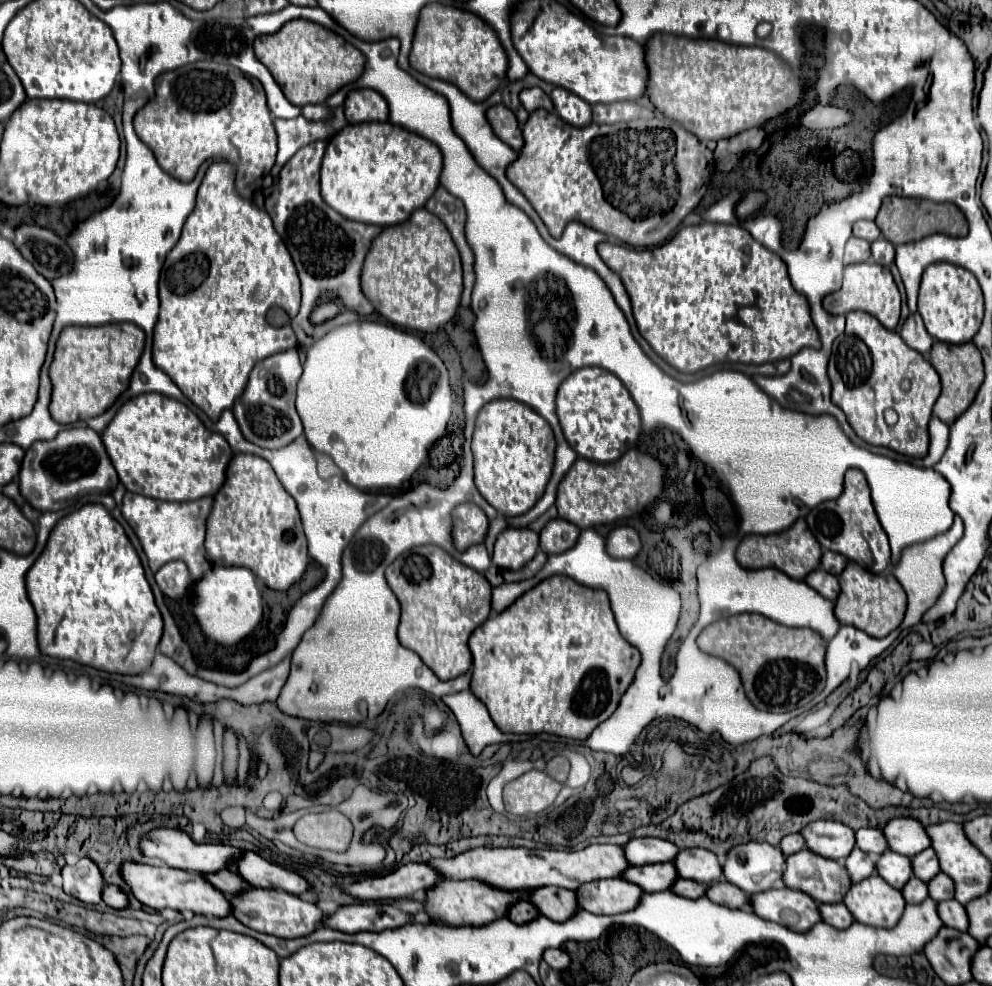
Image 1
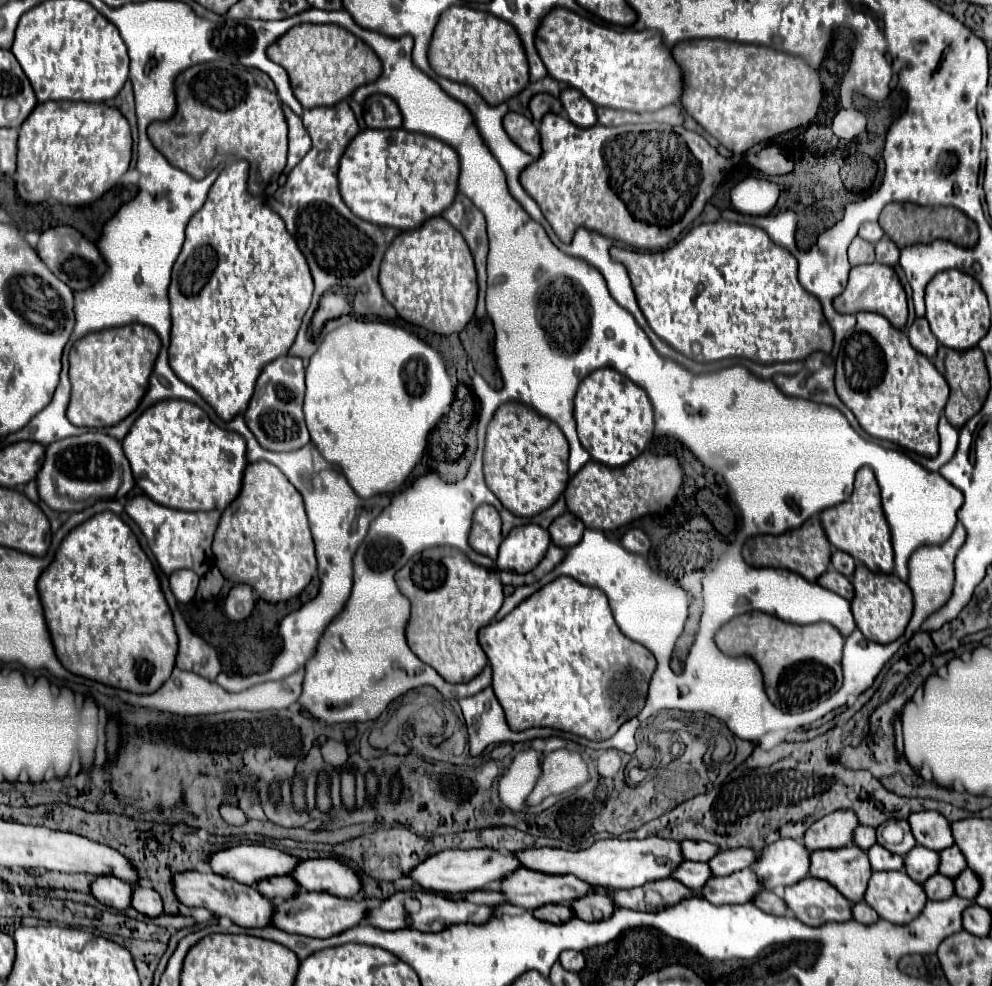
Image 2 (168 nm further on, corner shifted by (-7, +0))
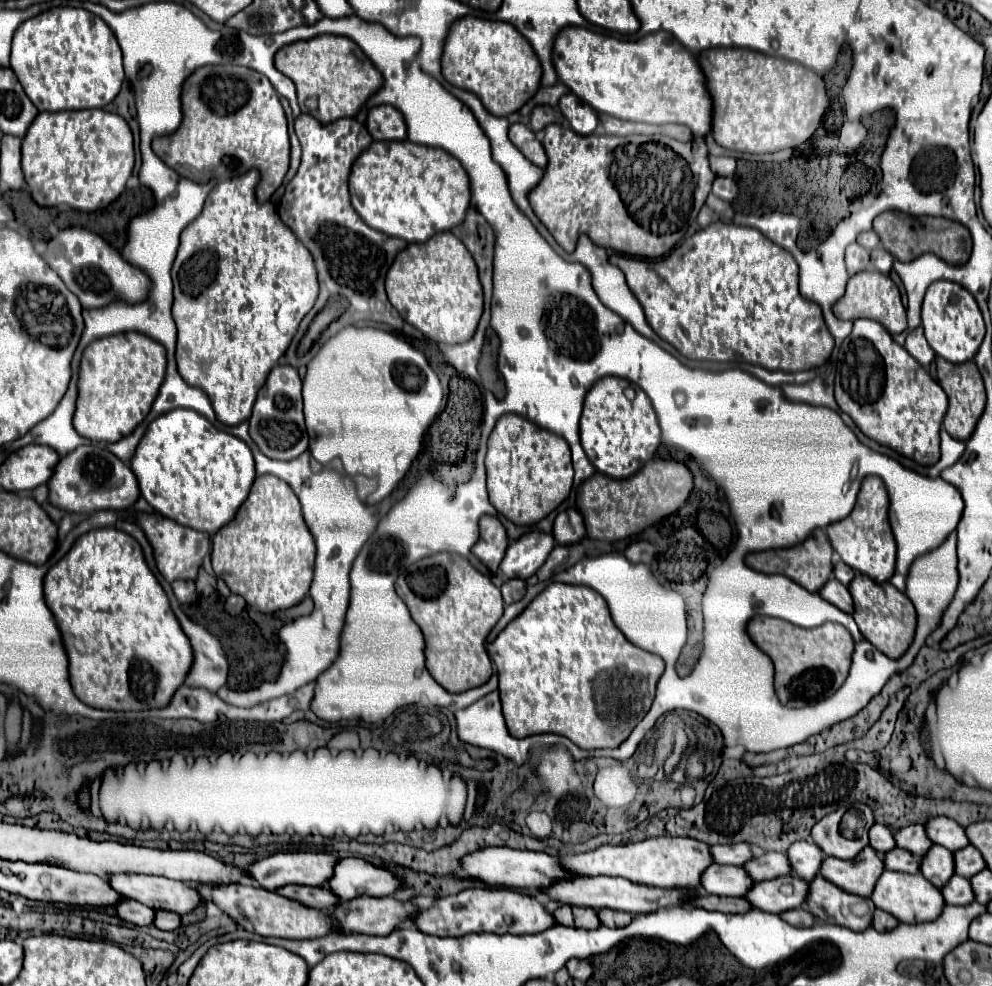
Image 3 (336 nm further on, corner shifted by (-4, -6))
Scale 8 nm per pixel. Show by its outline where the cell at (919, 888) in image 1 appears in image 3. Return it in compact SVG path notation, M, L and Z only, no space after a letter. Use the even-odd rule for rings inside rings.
M953 875L951 881L941 891L949 905L967 905L975 901L975 893L971 891L971 881L961 875Z

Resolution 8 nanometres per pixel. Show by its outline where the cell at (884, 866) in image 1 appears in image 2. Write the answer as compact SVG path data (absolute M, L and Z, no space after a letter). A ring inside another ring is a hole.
M916 845L906 857L904 857L904 873L910 875L912 881L924 883L930 875L938 871L938 853L930 851L926 847Z

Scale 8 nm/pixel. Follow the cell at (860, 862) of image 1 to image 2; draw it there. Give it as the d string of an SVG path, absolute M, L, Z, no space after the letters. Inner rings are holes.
M872 845L868 851L868 861L872 871L892 871L892 869L902 869L902 857L886 851L882 845Z

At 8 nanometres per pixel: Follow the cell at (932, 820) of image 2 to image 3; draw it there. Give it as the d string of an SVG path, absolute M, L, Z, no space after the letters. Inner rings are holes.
M935 817L927 825L927 835L935 845L943 845L951 851L959 851L969 845L969 839L965 835L965 827L961 827L957 821L949 817Z

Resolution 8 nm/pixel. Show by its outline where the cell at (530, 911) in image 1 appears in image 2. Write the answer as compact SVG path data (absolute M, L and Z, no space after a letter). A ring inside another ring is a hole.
M542 905L538 909L534 909L532 913L536 919L540 921L548 921L548 923L564 923L572 917L572 911L568 905Z

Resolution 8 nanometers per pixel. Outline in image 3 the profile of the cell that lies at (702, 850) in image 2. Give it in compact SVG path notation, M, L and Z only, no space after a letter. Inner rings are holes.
M749 843L715 845L715 847L711 847L711 855L713 855L715 863L721 863L721 865L743 865L755 857L753 845L749 845Z

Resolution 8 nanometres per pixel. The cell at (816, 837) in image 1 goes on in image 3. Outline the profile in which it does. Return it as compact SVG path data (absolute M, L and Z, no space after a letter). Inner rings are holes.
M879 823L871 827L869 839L871 839L869 845L871 845L873 849L881 851L881 855L887 853L887 851L891 851L891 849L895 847L895 831L893 831L891 827L883 827L883 825L879 825Z

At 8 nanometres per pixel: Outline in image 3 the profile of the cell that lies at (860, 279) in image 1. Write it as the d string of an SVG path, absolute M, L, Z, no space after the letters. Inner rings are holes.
M861 271L857 275L853 275L847 283L847 291L845 295L833 305L833 313L839 319L873 319L877 323L881 323L891 335L903 333L907 329L907 317L905 317L905 307L901 303L901 295L897 285L889 279L889 275L883 275L879 271Z

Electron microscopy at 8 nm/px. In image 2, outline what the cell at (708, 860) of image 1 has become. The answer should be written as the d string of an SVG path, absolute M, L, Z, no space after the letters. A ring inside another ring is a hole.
M726 849L726 851L718 851L710 861L710 869L712 875L716 877L724 877L724 875L732 875L736 871L742 871L746 867L750 867L754 863L756 853L752 849Z

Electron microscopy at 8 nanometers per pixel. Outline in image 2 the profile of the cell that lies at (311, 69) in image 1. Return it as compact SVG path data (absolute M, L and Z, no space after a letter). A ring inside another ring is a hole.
M300 23L276 39L266 53L274 63L286 69L292 91L304 109L336 105L350 97L356 87L376 81L382 69L378 55L364 41L336 25Z

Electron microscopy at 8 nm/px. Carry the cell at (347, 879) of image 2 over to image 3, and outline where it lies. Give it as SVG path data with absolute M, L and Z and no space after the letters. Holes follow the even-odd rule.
M341 859L335 865L335 875L329 879L331 891L341 899L355 897L387 897L403 889L403 881L391 871L371 865L363 859Z

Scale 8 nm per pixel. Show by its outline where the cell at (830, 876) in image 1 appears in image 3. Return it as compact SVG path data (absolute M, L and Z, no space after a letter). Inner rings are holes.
M865 847L855 859L825 857L821 865L821 875L825 879L863 897L871 897L871 891L875 889L875 883L883 871L883 859L873 847Z

